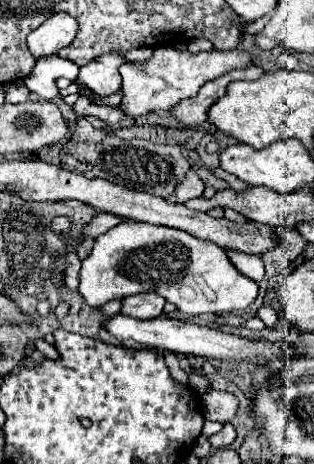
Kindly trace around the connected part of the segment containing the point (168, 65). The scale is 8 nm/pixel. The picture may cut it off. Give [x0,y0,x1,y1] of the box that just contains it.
[120,47,258,117]

